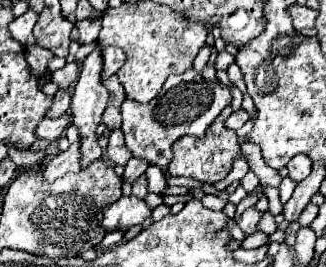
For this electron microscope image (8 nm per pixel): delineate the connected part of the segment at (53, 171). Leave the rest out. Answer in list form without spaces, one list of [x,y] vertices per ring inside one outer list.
[[[79,141],[73,143],[67,151],[55,155],[47,167],[45,167],[45,177],[49,181],[55,181],[57,177],[63,177],[67,171],[81,171],[81,163],[79,163]]]

